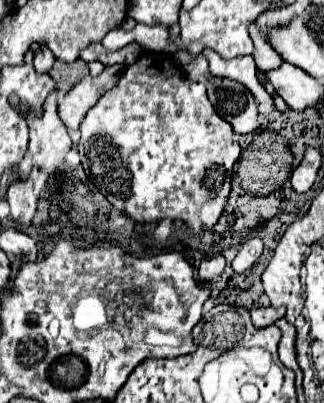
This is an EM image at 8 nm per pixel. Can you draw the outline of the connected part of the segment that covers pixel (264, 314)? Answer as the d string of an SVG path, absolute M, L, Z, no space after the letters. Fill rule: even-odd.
M256 308L250 312L252 314L252 324L256 328L266 328L266 326L272 326L276 320L280 320L284 314L280 312L280 308Z

